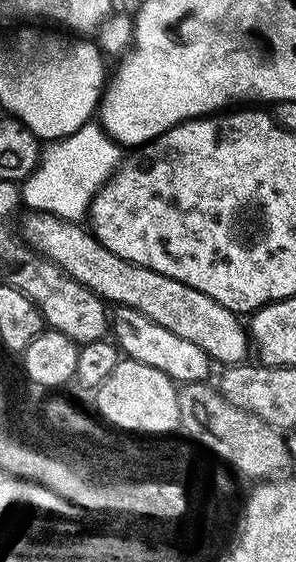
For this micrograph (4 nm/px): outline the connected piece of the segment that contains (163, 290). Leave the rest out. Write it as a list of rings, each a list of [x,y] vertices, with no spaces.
[[[39,210],[24,214],[21,215],[20,234],[26,245],[49,262],[55,262],[65,274],[84,284],[99,298],[132,308],[148,316],[148,320],[156,320],[160,328],[168,328],[168,332],[176,332],[176,336],[196,344],[196,348],[204,348],[215,363],[242,364],[247,361],[246,353],[251,353],[252,343],[243,319],[224,308],[224,304],[212,300],[212,296],[204,296],[204,292],[196,292],[196,288],[172,280],[172,276],[152,272],[152,268],[144,268],[144,264],[132,264],[132,260],[108,252],[108,248],[101,246],[93,233],[77,221]]]

